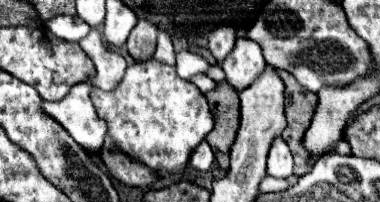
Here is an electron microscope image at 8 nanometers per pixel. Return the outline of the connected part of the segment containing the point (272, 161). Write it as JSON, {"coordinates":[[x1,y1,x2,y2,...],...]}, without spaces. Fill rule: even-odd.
{"coordinates":[[276,136,268,152,268,174,274,178,290,178,292,176,292,152,282,136]]}

